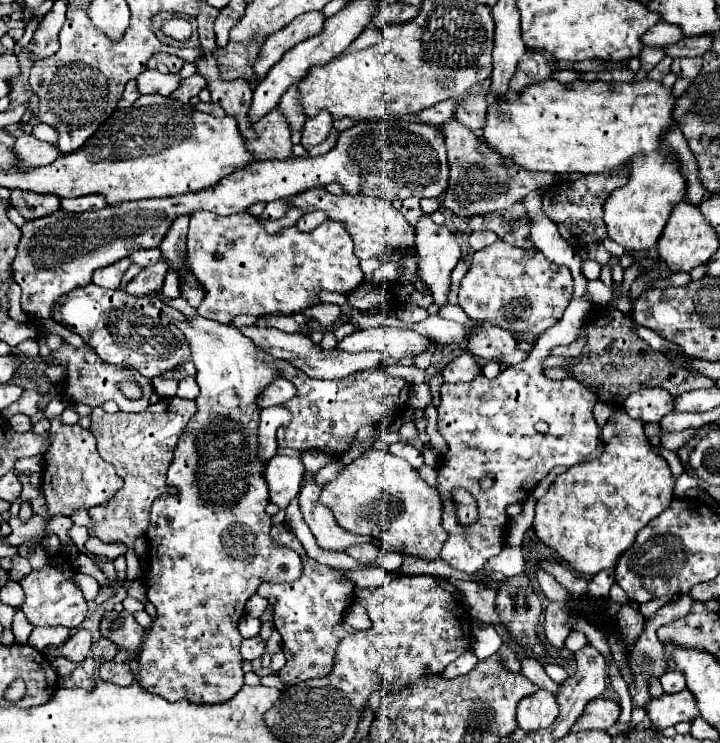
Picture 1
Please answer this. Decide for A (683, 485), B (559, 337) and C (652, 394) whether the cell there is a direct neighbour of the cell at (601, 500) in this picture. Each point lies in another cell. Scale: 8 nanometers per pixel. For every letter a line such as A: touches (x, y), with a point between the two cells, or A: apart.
A: touches (673, 488)
B: touches (575, 464)
C: touches (631, 416)

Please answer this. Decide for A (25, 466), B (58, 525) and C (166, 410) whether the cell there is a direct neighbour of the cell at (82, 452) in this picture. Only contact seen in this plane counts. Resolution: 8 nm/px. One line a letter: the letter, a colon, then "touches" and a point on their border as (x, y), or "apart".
A: touches (43, 463)
B: touches (59, 514)
C: touches (110, 464)

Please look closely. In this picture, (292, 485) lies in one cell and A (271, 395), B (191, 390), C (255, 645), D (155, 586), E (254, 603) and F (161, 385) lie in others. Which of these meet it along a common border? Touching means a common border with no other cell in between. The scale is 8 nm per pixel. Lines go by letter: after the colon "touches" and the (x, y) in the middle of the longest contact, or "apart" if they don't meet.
A: apart
B: apart
C: apart
D: touches (266, 481)
E: apart
F: apart

